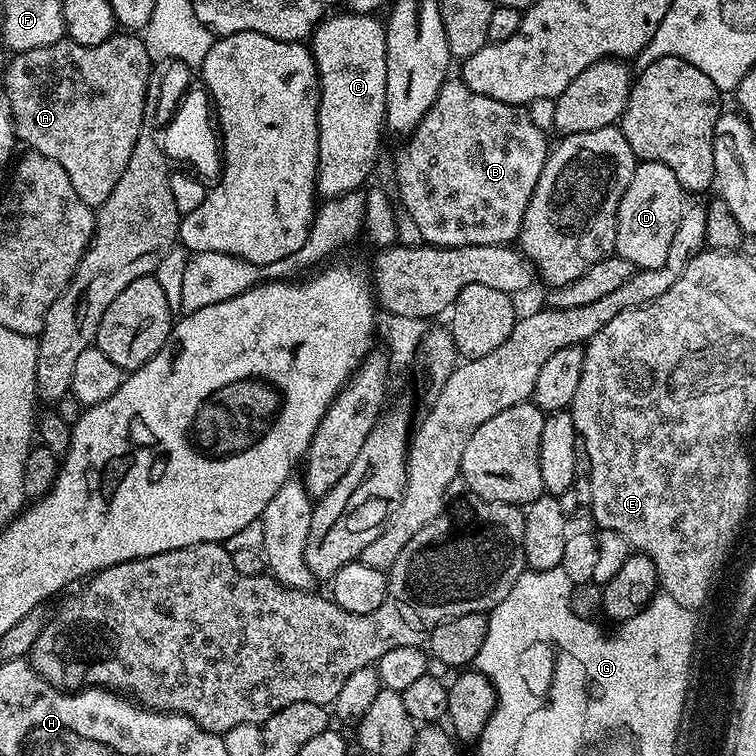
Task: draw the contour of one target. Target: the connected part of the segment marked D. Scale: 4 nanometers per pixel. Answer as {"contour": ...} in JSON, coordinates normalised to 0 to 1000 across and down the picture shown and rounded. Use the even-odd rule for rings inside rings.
{"contour":[[[858,212],[843,216],[833,246],[828,246],[817,272],[813,337],[828,341],[828,347],[833,347],[841,357],[874,354],[886,336],[892,304],[897,304],[899,286],[905,282],[905,263],[905,247],[886,220]]]}

